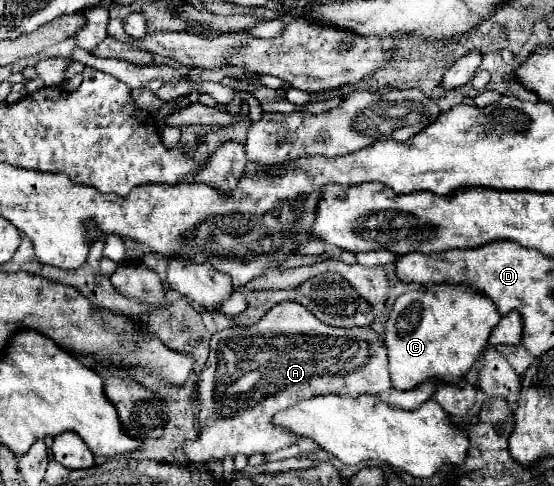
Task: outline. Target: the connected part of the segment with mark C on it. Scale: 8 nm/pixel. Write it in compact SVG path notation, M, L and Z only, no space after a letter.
M438 287L400 295L386 321L390 375L396 389L414 389L428 379L456 383L484 351L490 331L500 321L496 305L468 287Z

